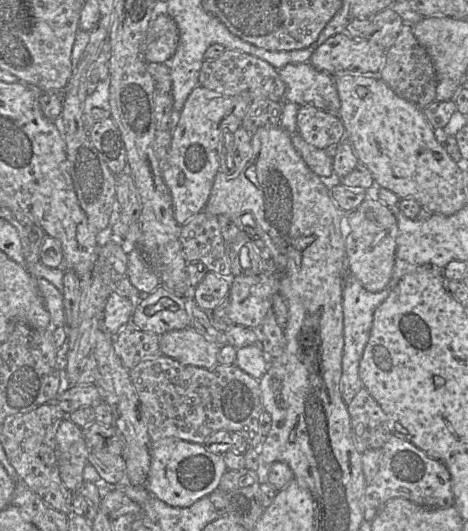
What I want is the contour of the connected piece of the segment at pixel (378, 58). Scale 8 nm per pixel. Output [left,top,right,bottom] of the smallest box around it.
[309,32,386,78]

